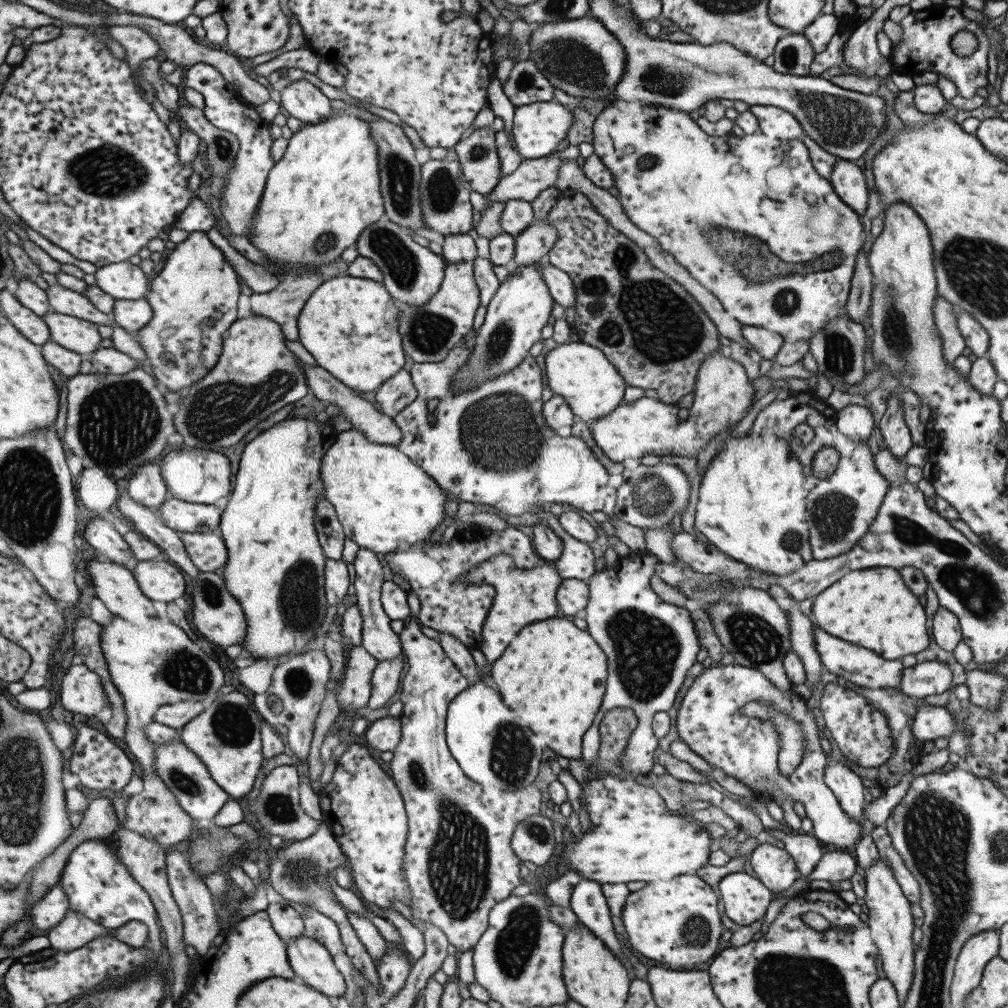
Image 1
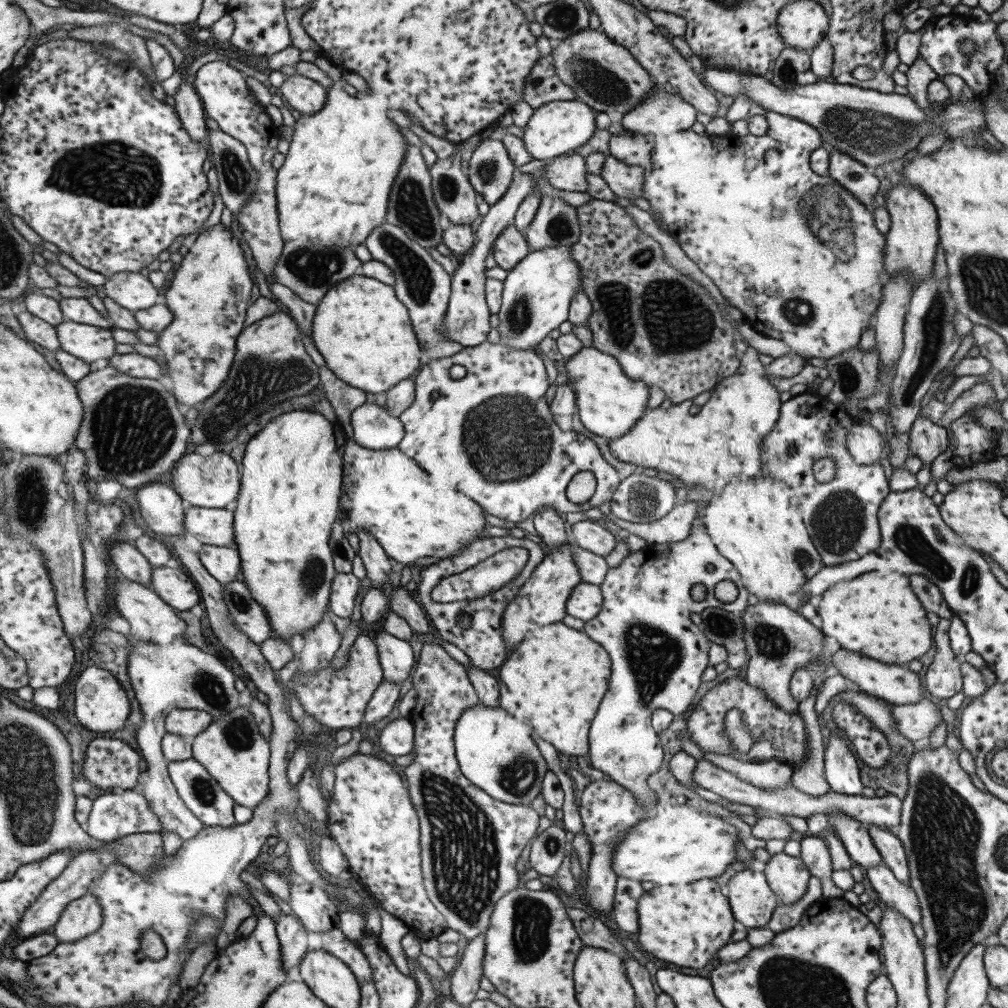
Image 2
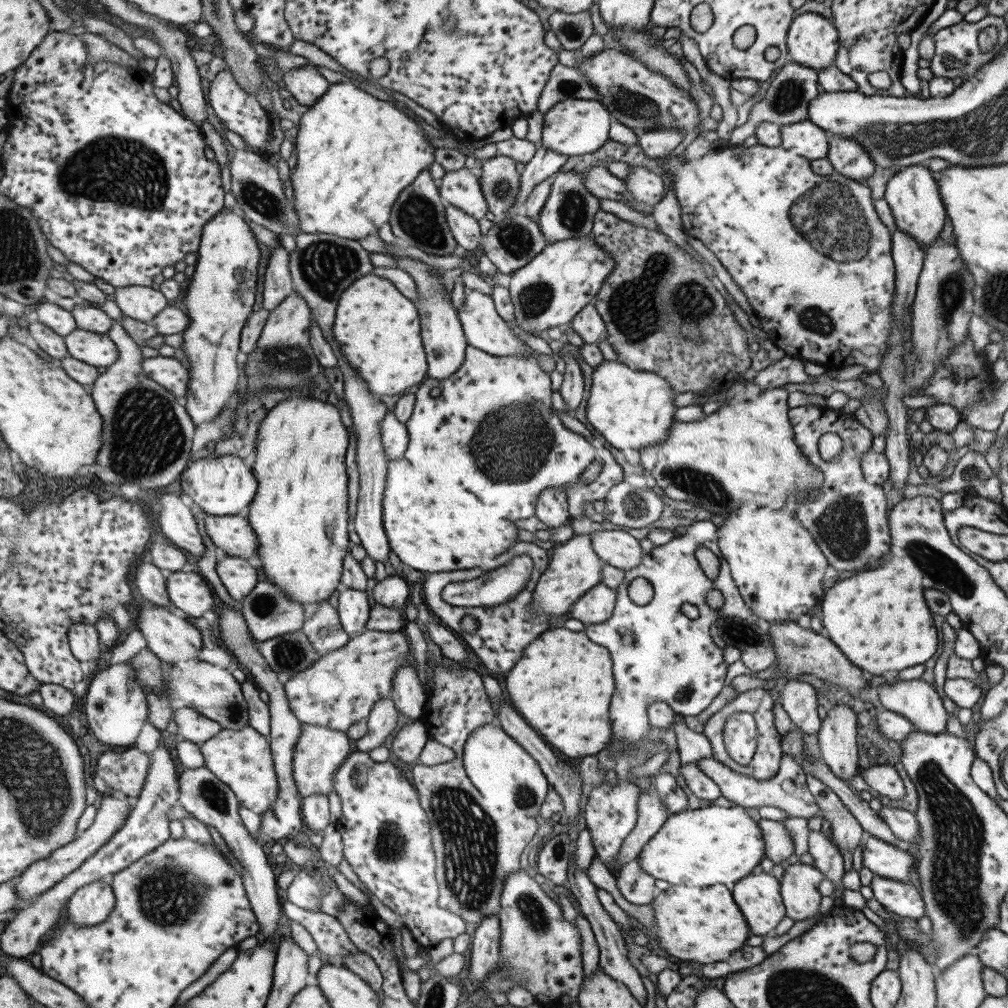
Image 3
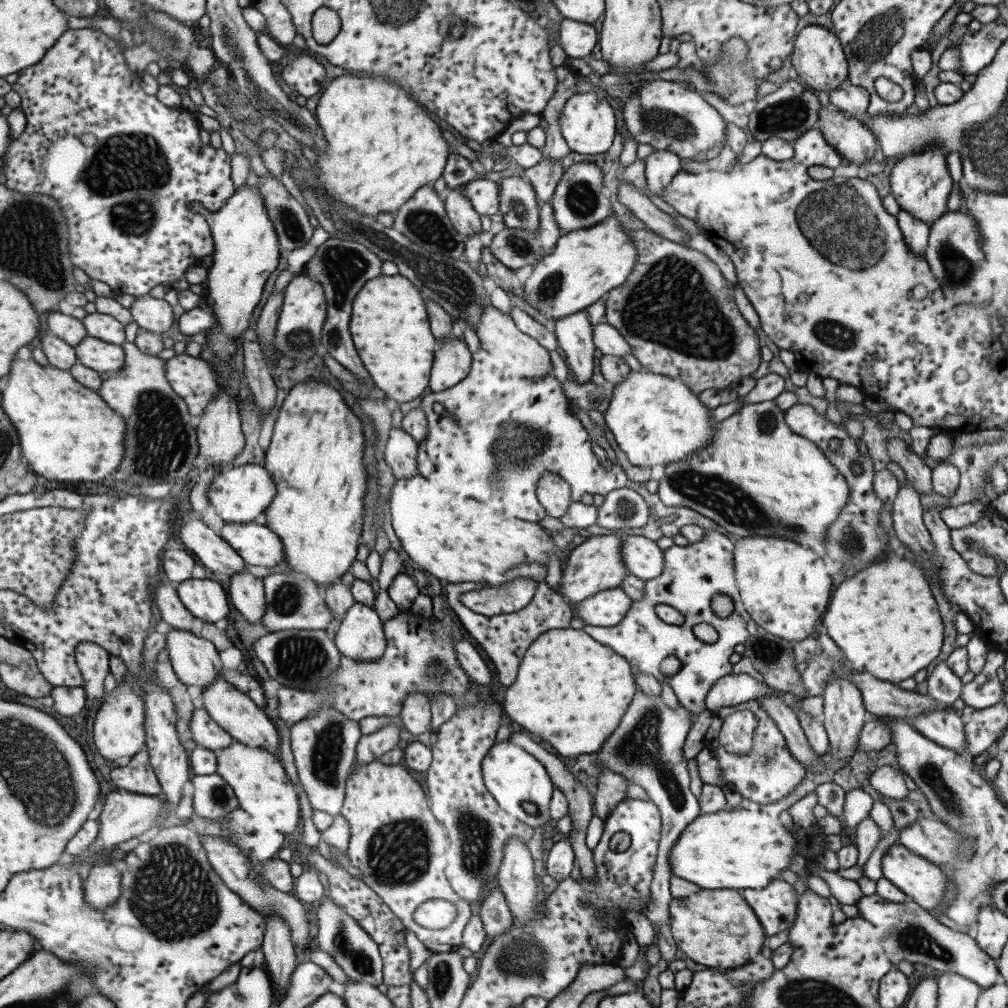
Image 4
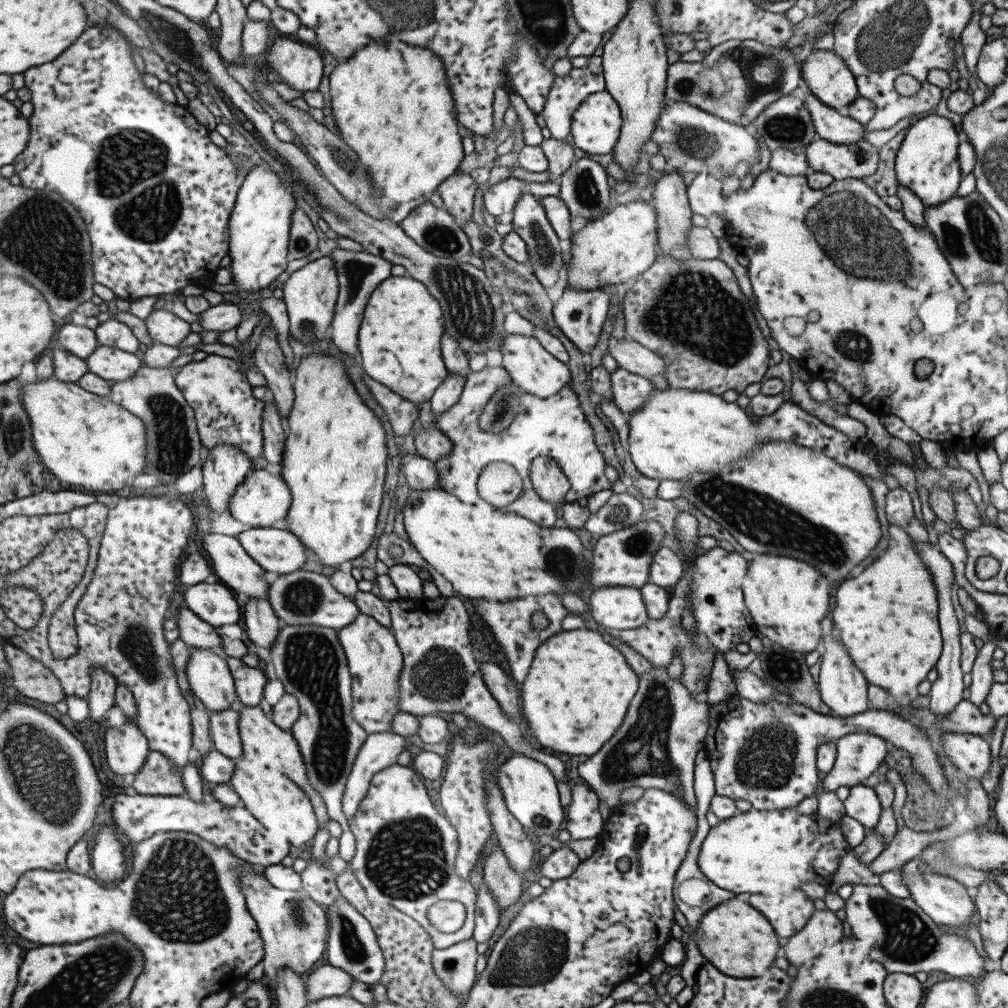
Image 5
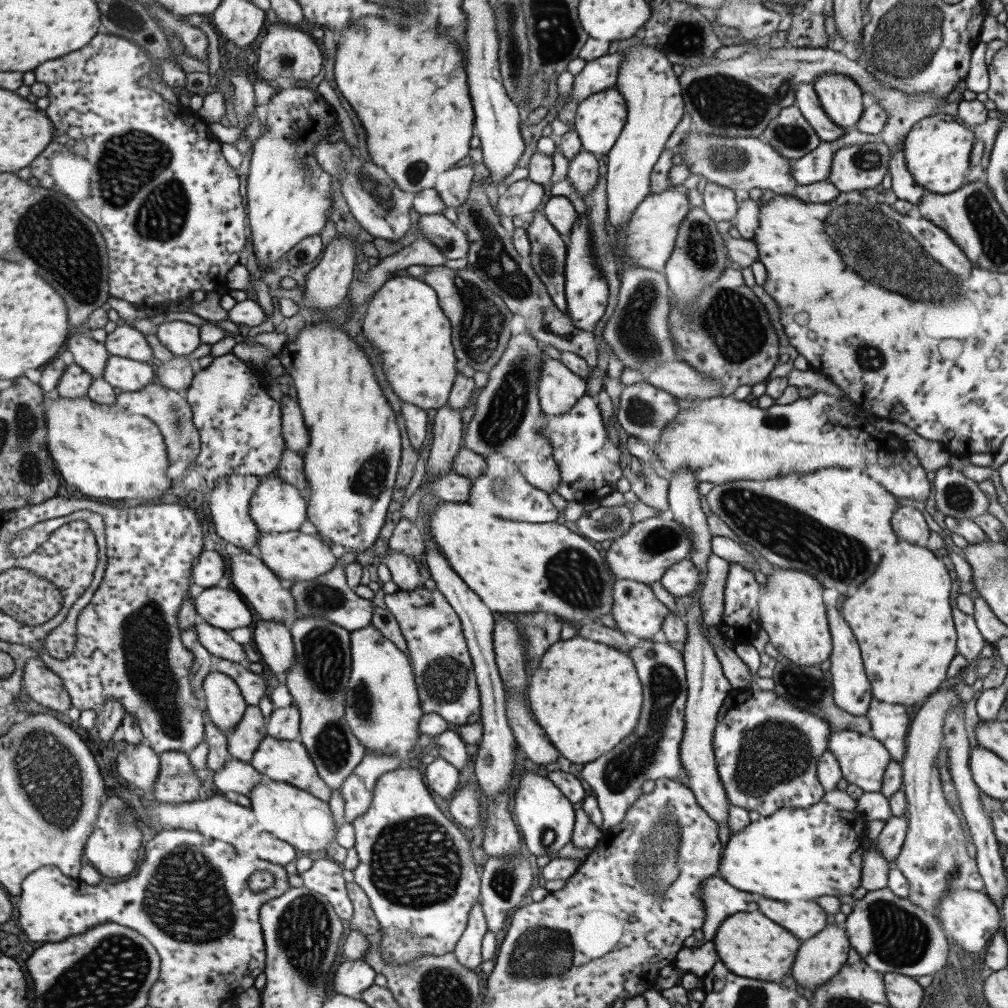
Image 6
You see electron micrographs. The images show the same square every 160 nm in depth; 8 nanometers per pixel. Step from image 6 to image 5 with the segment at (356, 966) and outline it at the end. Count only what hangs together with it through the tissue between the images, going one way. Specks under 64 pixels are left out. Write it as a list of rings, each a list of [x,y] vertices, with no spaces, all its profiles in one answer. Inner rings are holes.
[[[325,964],[312,968],[303,981],[306,1002],[309,1003],[320,998],[347,995],[350,982],[354,981],[354,978],[351,978],[351,975],[340,968]]]

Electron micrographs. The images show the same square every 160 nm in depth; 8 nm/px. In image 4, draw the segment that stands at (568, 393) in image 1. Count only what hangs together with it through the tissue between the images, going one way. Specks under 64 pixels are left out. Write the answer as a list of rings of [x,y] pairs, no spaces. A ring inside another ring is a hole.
[[[629,371],[620,383],[612,386],[603,420],[631,465],[667,466],[707,448],[713,440],[717,423],[710,421],[712,410],[707,409],[697,395],[678,379],[651,371]]]

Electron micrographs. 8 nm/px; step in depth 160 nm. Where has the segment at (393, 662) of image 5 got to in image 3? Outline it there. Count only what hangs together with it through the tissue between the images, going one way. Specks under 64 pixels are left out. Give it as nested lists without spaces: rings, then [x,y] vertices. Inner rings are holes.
[[[340,586],[338,591],[339,594],[337,596],[336,611],[340,625],[342,626],[342,629],[348,634],[349,638],[357,636],[361,631],[365,630],[363,625],[369,616],[370,607],[367,603],[367,596],[365,595],[365,591],[347,588],[345,586]]]

